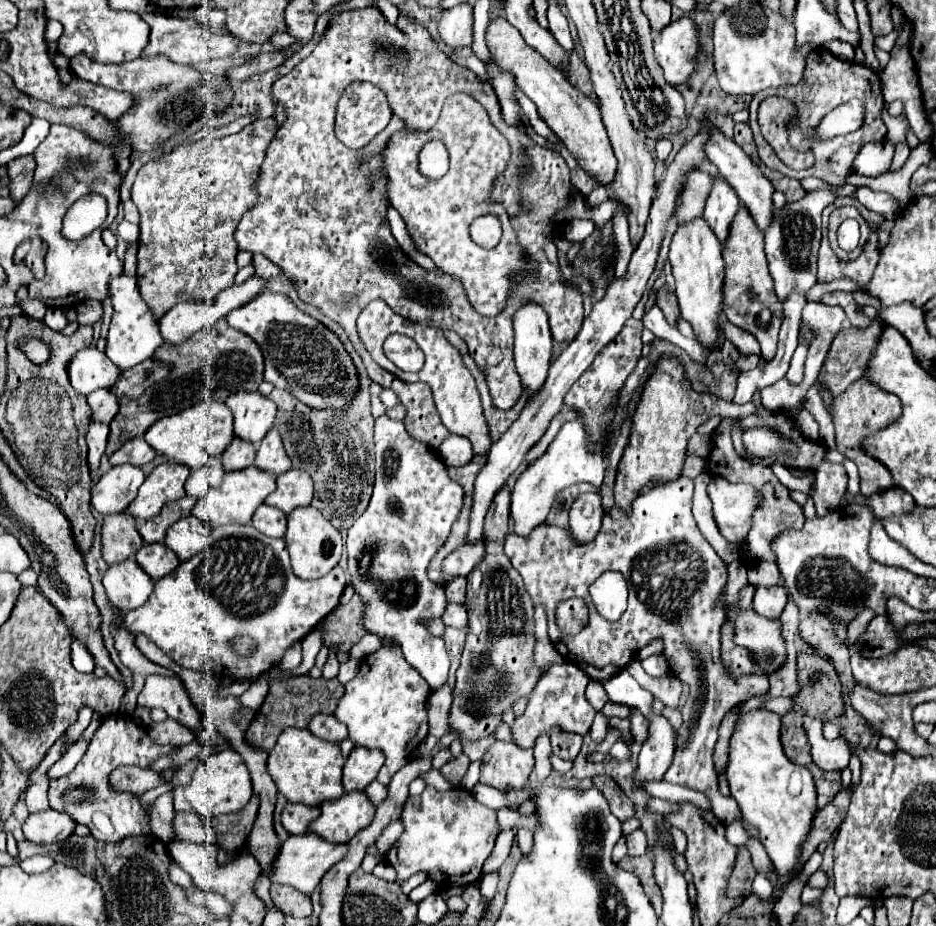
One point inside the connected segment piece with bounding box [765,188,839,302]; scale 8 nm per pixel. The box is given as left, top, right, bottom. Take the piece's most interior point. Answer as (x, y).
(791, 241)

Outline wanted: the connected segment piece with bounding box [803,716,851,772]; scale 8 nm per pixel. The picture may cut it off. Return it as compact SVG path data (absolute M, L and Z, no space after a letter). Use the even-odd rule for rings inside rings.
M809 716L803 718L803 728L805 728L805 734L807 734L809 744L811 744L813 762L823 772L845 770L849 764L849 758L851 758L849 742L843 736L839 736L835 740L825 740L821 734L821 726L823 726L821 720L815 720Z

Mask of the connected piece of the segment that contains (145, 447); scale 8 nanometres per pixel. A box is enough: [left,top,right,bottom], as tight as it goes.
[111,436,157,466]

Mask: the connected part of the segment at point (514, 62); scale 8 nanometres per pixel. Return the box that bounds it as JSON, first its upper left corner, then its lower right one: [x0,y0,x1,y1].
[485,16,617,184]

